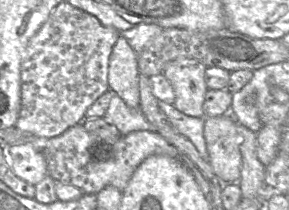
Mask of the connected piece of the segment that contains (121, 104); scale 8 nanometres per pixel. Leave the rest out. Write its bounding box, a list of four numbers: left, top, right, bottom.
[103,90,153,135]

